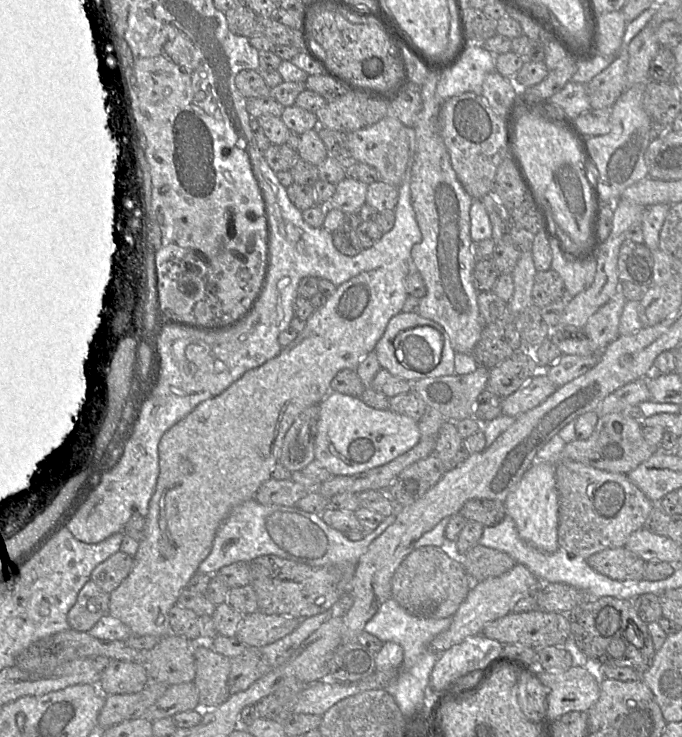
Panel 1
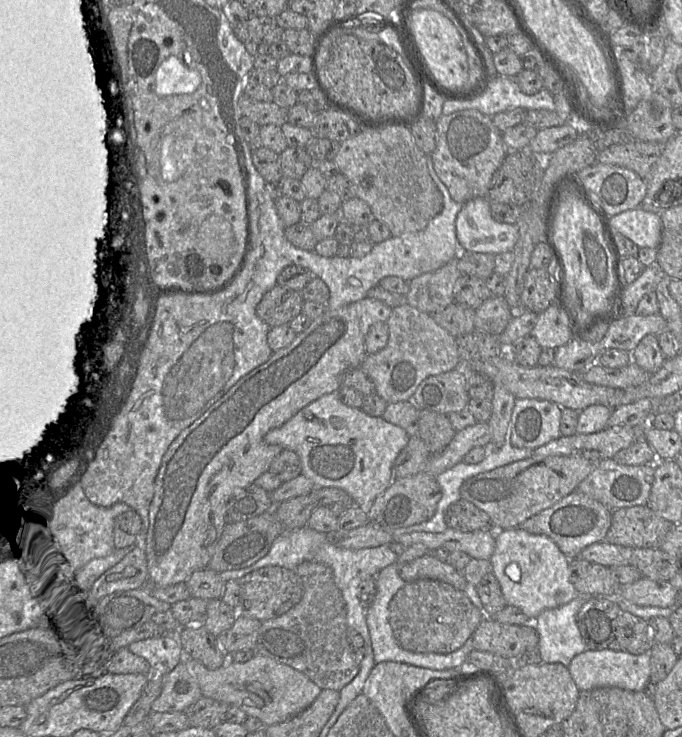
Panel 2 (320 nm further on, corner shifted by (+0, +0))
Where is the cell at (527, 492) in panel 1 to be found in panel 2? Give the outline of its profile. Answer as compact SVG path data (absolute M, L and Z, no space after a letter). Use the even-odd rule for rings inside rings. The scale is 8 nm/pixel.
M519 527L498 529L494 533L495 550L490 562L507 605L518 607L533 622L544 610L563 606L579 594L570 581L570 559L551 538Z

